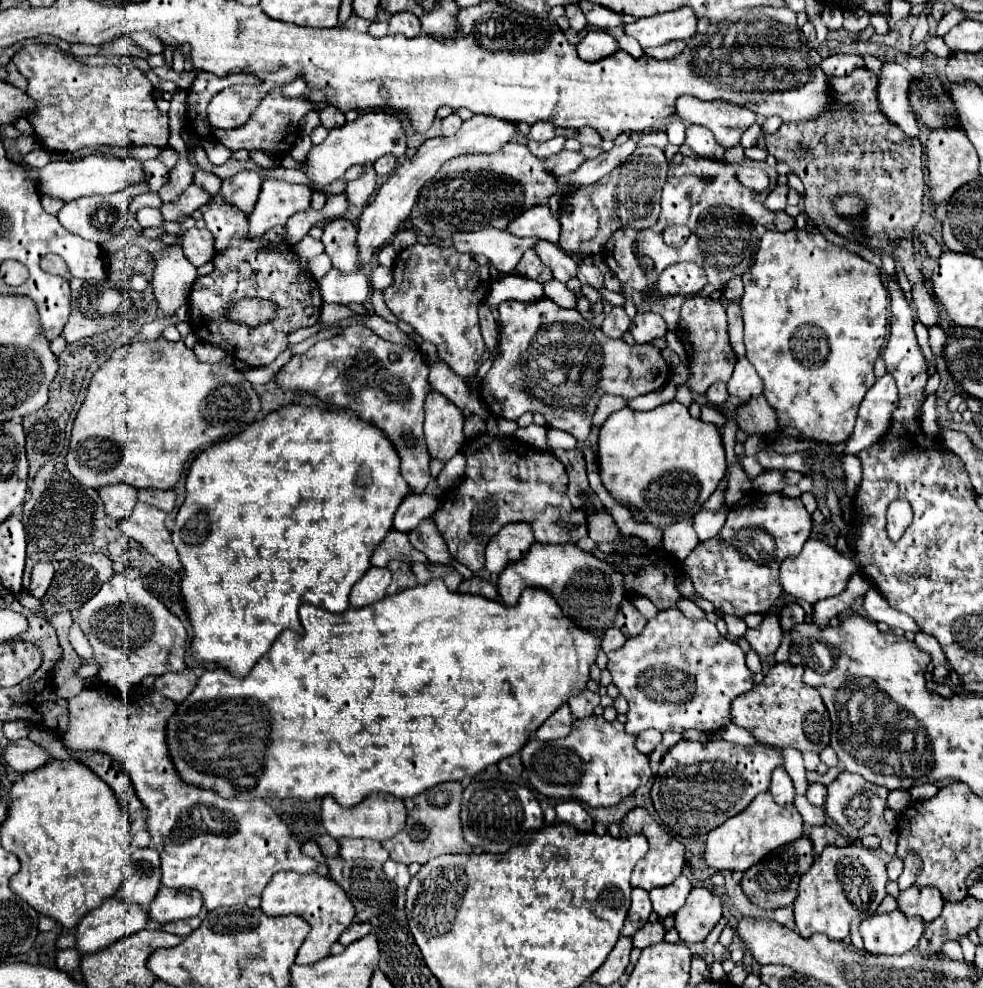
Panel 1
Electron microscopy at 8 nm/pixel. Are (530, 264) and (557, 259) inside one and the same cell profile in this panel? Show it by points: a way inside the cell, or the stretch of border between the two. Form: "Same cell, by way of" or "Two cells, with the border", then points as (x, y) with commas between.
Two cells, with the border (534, 249), (536, 250), (536, 253), (539, 255), (539, 258), (548, 266), (548, 269), (551, 269), (551, 272), (553, 273), (553, 279)

